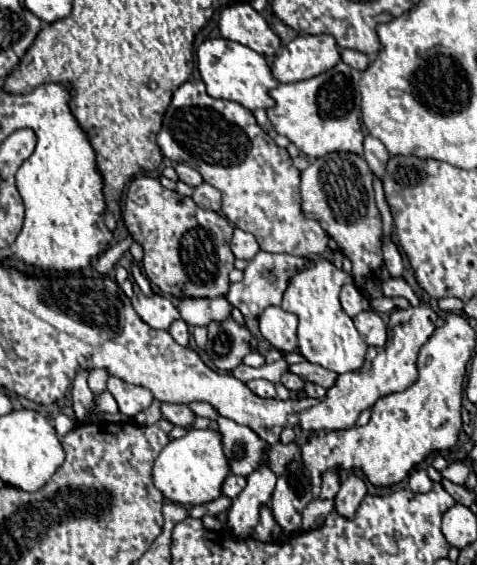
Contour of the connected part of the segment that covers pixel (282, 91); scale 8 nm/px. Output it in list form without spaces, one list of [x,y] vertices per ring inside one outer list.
[[[339,61],[333,69],[317,77],[297,81],[297,83],[277,85],[275,89],[269,91],[269,95],[275,99],[275,107],[267,109],[267,117],[273,129],[279,135],[285,135],[307,157],[323,157],[333,151],[349,151],[349,153],[363,155],[363,131],[359,125],[359,77],[361,77],[359,71]]]

